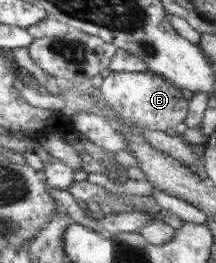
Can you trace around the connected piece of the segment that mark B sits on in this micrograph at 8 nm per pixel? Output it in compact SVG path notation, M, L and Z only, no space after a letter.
M153 71L145 72L107 72L99 88L103 98L125 119L137 126L151 130L169 130L185 122L189 114L191 100L183 96L170 80Z

